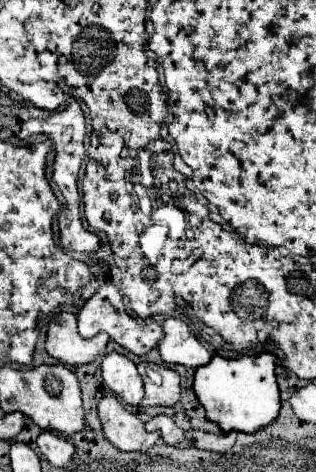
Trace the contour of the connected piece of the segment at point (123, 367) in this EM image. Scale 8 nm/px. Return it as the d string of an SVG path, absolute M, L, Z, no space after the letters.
M110 352L102 360L102 378L110 390L114 390L126 404L138 406L144 396L144 382L136 370L136 364L122 354Z

